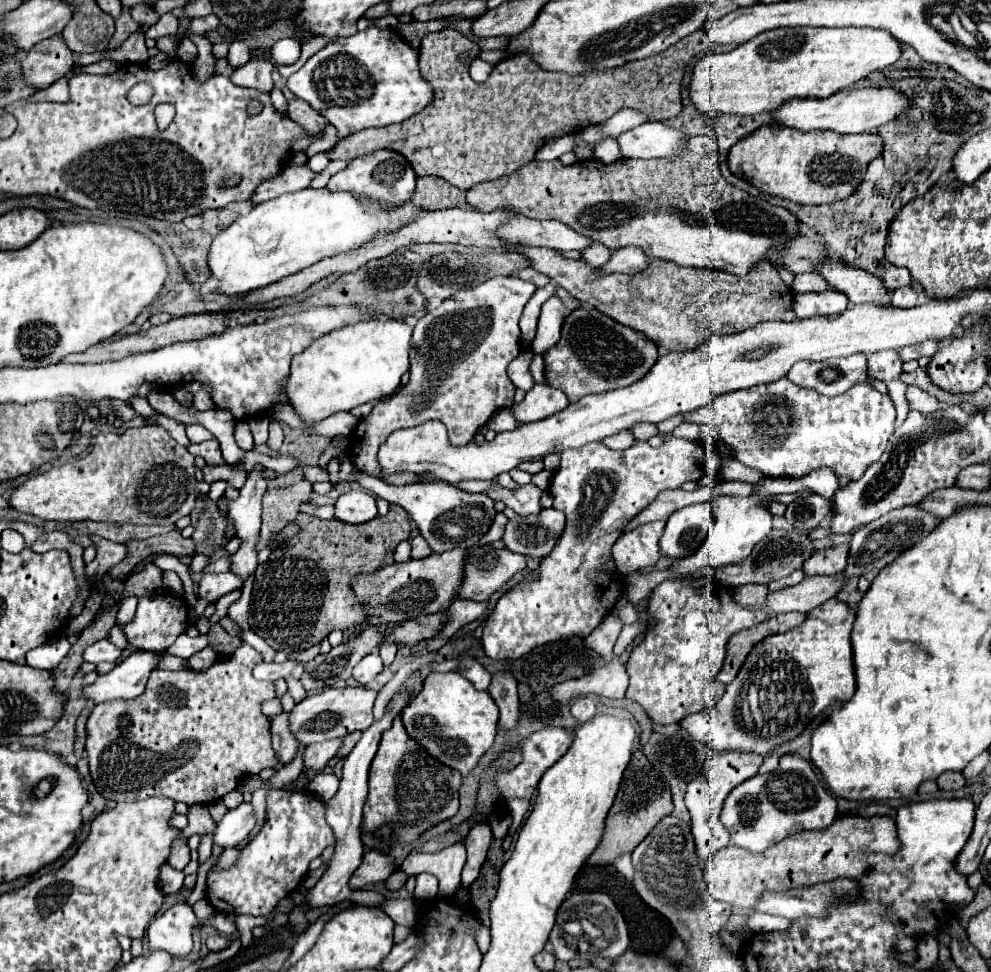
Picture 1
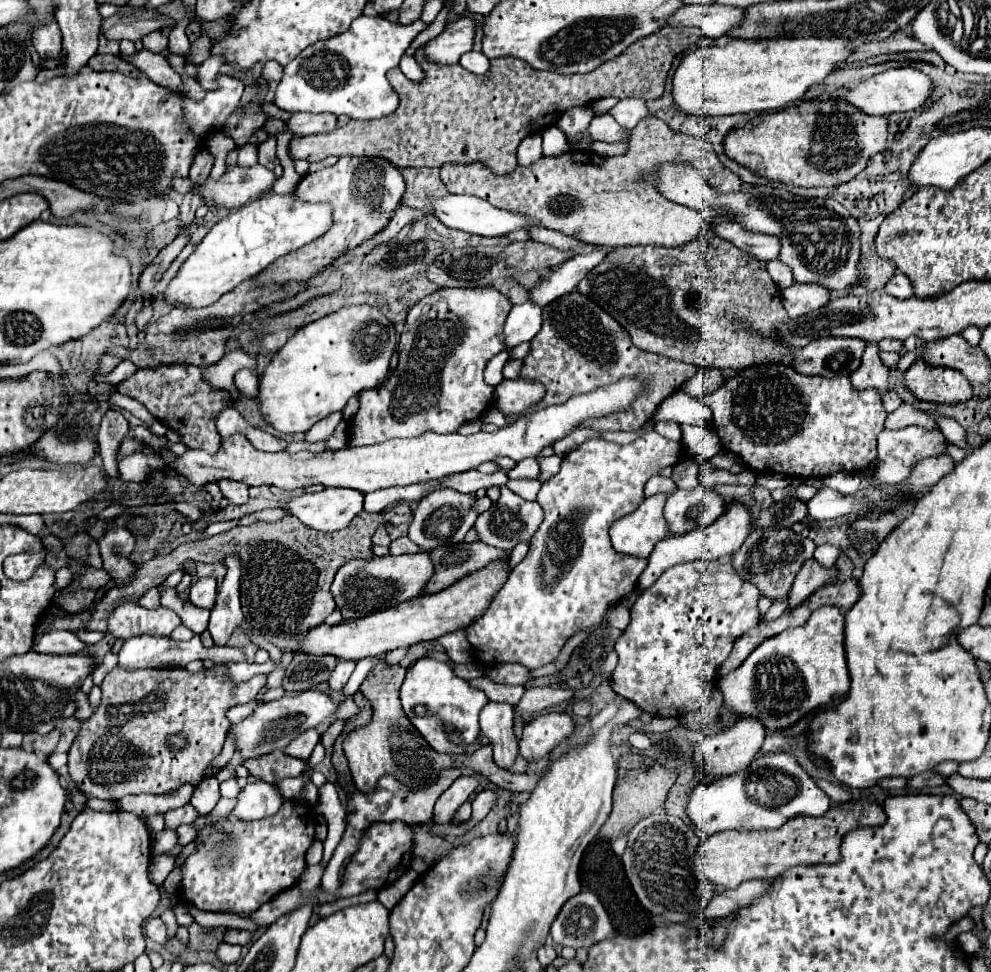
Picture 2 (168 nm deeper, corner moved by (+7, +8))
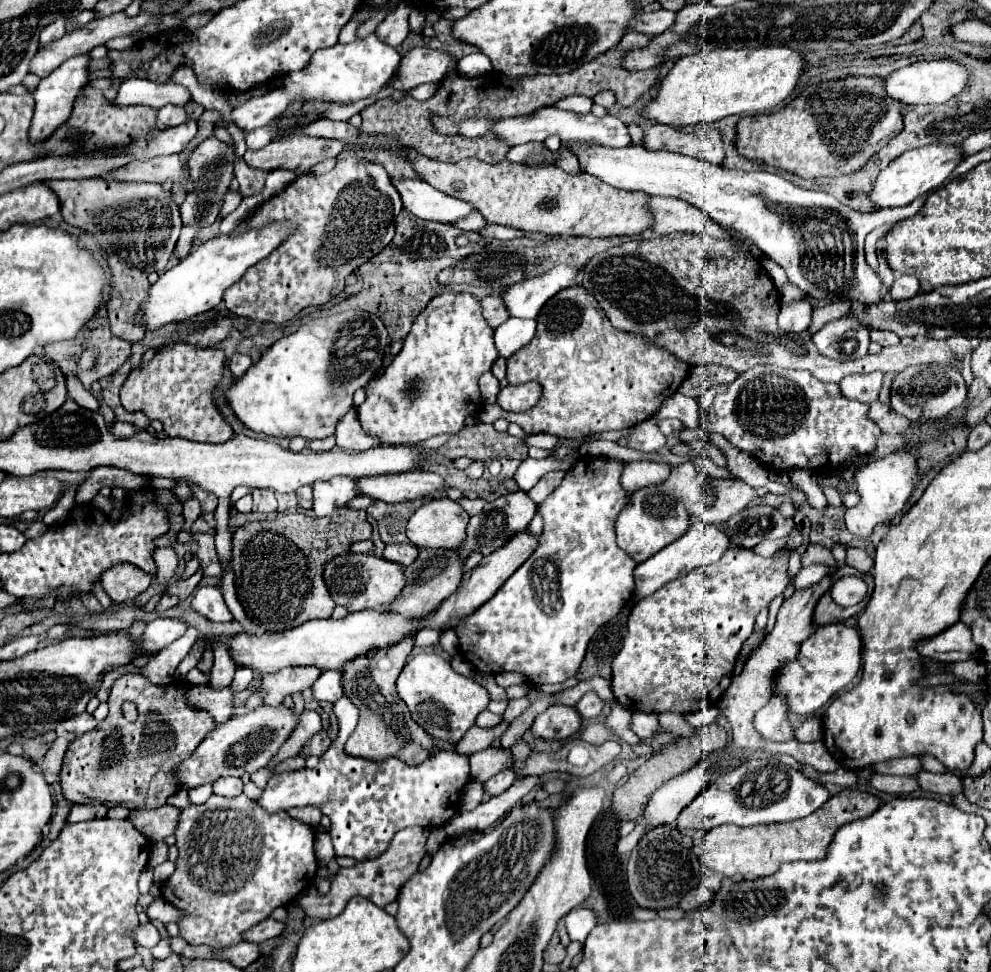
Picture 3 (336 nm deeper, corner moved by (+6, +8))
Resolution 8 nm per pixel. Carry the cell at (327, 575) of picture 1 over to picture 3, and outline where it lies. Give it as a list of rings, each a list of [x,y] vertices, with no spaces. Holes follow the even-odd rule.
[[[336,510],[332,518],[312,518],[306,514],[286,514],[274,520],[262,522],[248,522],[240,526],[232,536],[232,562],[230,568],[236,574],[236,592],[238,600],[248,614],[248,618],[258,624],[262,630],[268,632],[282,632],[286,628],[300,626],[308,620],[316,618],[330,618],[334,610],[334,602],[326,590],[322,572],[324,564],[330,562],[334,556],[348,554],[352,542],[366,540],[372,536],[372,526],[366,520],[366,510]]]

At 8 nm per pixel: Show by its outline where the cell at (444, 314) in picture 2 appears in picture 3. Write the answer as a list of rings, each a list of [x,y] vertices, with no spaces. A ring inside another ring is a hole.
[[[440,294],[416,318],[404,340],[402,352],[392,364],[368,384],[366,400],[356,408],[362,428],[378,436],[384,444],[420,442],[440,434],[456,434],[464,428],[464,420],[482,408],[478,378],[492,368],[498,352],[494,346],[494,330],[482,316],[480,302],[472,294]]]

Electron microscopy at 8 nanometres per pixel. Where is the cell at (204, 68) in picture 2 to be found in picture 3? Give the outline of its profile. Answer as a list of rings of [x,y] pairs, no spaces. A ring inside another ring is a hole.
[[[128,78],[120,84],[120,90],[114,100],[118,106],[152,106],[162,108],[166,104],[184,106],[190,100],[190,92],[180,84],[154,84],[142,78]]]

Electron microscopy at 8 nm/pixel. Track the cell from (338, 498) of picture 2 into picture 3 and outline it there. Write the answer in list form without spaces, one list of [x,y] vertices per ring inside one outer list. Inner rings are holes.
[[[332,478],[328,482],[314,482],[312,490],[314,490],[312,512],[316,514],[316,518],[334,514],[338,508],[346,506],[346,502],[356,496],[356,486],[352,478]]]

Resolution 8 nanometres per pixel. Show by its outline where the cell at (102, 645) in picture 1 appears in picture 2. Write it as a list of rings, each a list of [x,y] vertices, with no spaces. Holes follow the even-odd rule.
[[[51,630],[43,634],[39,642],[33,644],[33,650],[45,654],[81,654],[87,650],[87,644],[81,642],[73,632]]]

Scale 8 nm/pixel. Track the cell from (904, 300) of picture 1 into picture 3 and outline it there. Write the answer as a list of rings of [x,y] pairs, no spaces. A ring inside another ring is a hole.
[[[896,276],[892,288],[890,288],[892,300],[908,300],[920,294],[920,284],[916,276]]]

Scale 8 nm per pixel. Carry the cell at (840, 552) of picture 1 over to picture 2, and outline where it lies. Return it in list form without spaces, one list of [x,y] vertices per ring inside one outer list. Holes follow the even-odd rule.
[[[809,558],[799,574],[795,576],[795,582],[791,586],[791,592],[789,592],[789,608],[795,608],[799,606],[805,598],[809,598],[817,588],[825,586],[827,582],[831,582],[833,578],[837,578],[839,574],[839,568],[837,566],[831,566],[831,568],[825,568],[821,566],[815,558]]]

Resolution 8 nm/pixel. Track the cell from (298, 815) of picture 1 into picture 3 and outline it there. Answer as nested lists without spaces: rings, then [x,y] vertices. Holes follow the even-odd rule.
[[[240,794],[236,798],[222,798],[222,796],[210,796],[204,804],[200,806],[188,806],[180,812],[180,822],[176,826],[176,848],[178,848],[178,858],[176,858],[176,870],[174,874],[162,882],[162,898],[166,902],[170,902],[172,906],[176,906],[178,910],[182,910],[182,918],[176,922],[180,928],[180,936],[192,944],[192,946],[208,946],[214,952],[220,952],[220,948],[228,948],[232,944],[238,944],[242,940],[242,934],[246,930],[250,930],[254,924],[262,922],[264,918],[268,918],[272,914],[274,908],[278,906],[286,906],[290,904],[302,890],[310,888],[314,884],[316,872],[318,872],[318,862],[316,862],[316,854],[314,854],[314,830],[294,818],[290,818],[286,812],[276,812],[276,814],[268,814],[264,810],[260,810],[260,806],[256,806],[256,800],[250,800],[248,796]]]

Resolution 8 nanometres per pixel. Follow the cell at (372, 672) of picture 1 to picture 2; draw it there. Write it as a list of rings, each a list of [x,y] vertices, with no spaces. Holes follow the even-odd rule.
[[[339,660],[337,668],[331,672],[331,678],[329,678],[329,686],[331,686],[333,690],[341,690],[341,688],[347,684],[347,680],[349,680],[351,672],[355,670],[355,664],[357,664],[357,662]]]

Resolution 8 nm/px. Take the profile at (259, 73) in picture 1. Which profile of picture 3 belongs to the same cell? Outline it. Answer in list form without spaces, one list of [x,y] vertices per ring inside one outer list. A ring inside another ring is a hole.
[[[210,136],[190,154],[188,166],[190,166],[190,178],[192,178],[192,182],[196,182],[196,190],[192,190],[192,196],[186,196],[186,200],[180,206],[184,228],[182,228],[180,240],[174,250],[174,256],[178,260],[184,260],[190,254],[190,250],[194,246],[192,242],[196,240],[194,232],[198,232],[204,226],[210,226],[220,216],[220,194],[224,194],[224,190],[228,190],[228,186],[234,178],[234,148],[216,140],[214,136]]]

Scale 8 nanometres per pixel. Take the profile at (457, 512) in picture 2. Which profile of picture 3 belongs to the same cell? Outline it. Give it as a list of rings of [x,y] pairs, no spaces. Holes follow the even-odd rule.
[[[432,500],[410,516],[406,536],[418,548],[452,550],[464,542],[468,520],[468,512],[454,500]]]

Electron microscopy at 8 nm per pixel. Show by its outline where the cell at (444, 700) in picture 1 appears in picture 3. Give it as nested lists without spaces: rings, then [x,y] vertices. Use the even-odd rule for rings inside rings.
[[[418,654],[402,668],[396,688],[400,698],[412,712],[412,718],[434,738],[456,744],[468,728],[474,726],[476,716],[486,710],[490,694],[476,680],[466,678],[452,670],[450,662],[438,654]]]

